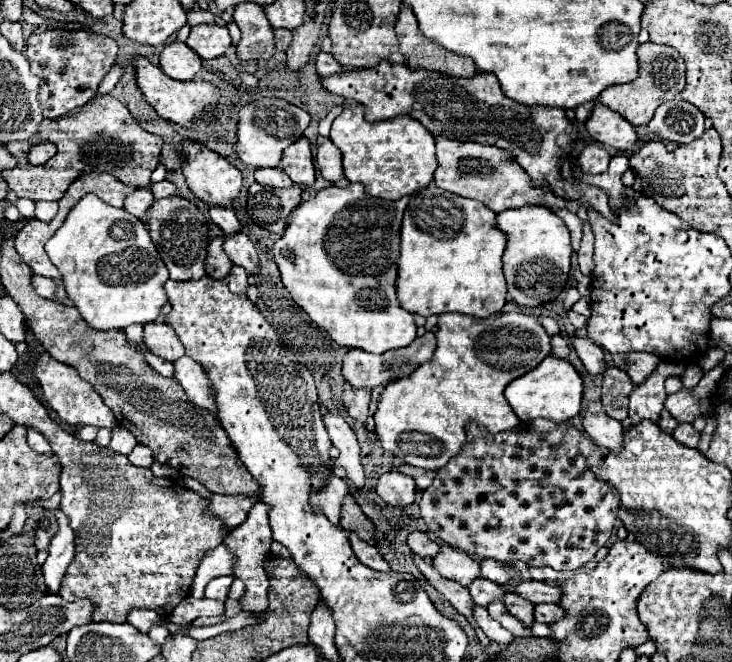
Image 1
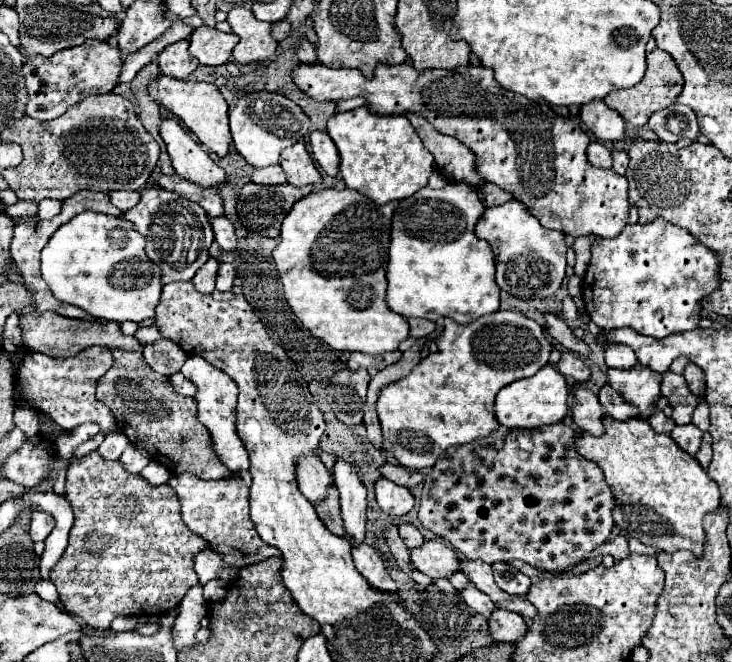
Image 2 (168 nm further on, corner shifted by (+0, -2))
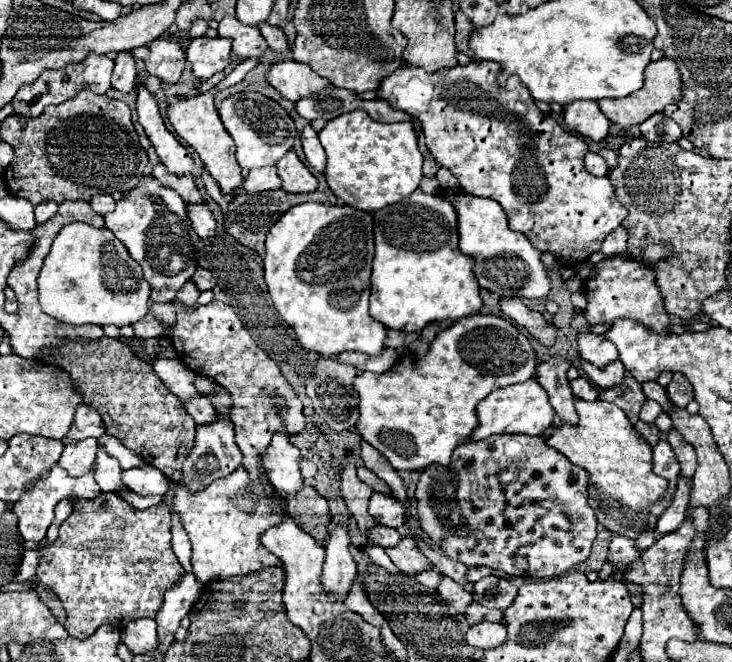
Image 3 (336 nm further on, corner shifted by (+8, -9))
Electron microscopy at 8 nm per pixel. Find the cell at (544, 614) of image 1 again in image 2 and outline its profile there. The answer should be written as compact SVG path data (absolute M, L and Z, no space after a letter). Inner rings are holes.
M513 597L511 601L499 601L499 603L495 603L495 605L501 607L501 609L507 609L507 611L519 613L519 615L525 617L525 619L533 619L535 613L537 613L535 605L531 605L531 603L529 603L527 599L523 599L523 597Z

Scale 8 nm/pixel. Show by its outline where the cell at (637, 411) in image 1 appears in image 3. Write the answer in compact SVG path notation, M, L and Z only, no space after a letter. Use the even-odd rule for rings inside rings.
M581 356L579 358L579 366L581 370L585 372L585 376L601 390L609 390L609 388L615 388L619 384L623 384L625 380L625 366L621 364L621 360L615 360L615 364L609 364L607 368L597 368L593 364L589 364L587 360L583 360Z

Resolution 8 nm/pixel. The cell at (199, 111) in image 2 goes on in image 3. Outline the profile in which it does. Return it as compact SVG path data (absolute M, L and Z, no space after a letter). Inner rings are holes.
M213 90L193 96L193 98L177 98L175 102L171 102L167 106L167 118L171 122L171 126L175 128L175 132L191 146L195 148L195 152L201 156L207 172L217 180L217 184L221 186L223 194L237 194L237 186L243 182L241 176L241 168L235 160L235 144L233 140L227 136L227 130L223 128L217 108L213 104Z

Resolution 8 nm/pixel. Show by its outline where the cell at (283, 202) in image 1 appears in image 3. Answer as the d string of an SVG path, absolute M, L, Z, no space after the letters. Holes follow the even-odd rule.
M273 190L273 192L263 192L263 194L249 194L249 192L239 192L237 196L233 196L233 200L227 206L227 214L225 214L225 230L235 236L237 242L245 244L251 250L257 250L259 254L263 254L265 250L265 234L269 232L269 228L293 206L303 204L303 202L327 202L327 196L323 192L309 192L309 194L291 194L285 190Z

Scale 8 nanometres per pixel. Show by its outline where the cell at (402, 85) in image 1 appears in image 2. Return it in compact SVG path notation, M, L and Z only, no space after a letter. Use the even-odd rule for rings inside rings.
M301 63L301 65L297 65L297 69L293 69L293 79L295 79L295 85L297 85L303 93L307 93L311 99L315 99L315 101L339 101L339 99L351 99L351 97L365 97L365 99L367 99L367 107L369 107L371 113L377 113L377 115L417 113L417 115L425 117L427 121L431 121L431 125L433 125L439 133L451 135L451 137L459 139L465 147L469 147L469 149L473 151L473 155L475 155L475 169L481 173L481 179L483 179L483 181L493 183L493 185L501 187L503 191L509 191L519 203L525 205L527 213L531 213L533 217L537 217L539 223L541 223L543 227L547 227L547 229L557 229L557 231L561 231L561 233L565 233L565 235L573 235L573 237L597 235L597 237L611 239L611 237L619 235L619 233L623 231L623 227L627 225L627 217L629 217L627 179L625 179L623 175L615 175L613 169L599 169L599 167L593 167L593 165L587 161L585 151L587 151L587 145L591 143L591 139L587 137L587 133L585 133L575 121L571 121L569 117L557 115L549 105L533 103L533 101L529 101L529 99L523 97L523 95L515 95L515 93L503 89L503 87L495 81L493 71L487 69L487 67L481 67L481 65L479 65L479 67L473 67L473 65L467 65L467 67L465 67L465 65L463 65L463 67L457 67L457 69L453 69L453 71L447 71L447 69L431 69L431 71L429 71L429 69L427 69L427 71L419 73L413 65L407 65L407 63L395 65L395 67L391 67L391 65L377 65L373 79L365 79L363 73L357 71L357 69L331 69L331 67L325 67L325 65L321 65L321 63L315 63L315 65Z

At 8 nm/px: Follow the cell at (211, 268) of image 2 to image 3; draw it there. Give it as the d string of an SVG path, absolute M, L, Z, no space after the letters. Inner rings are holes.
M185 282L183 284L183 288L177 292L177 300L179 302L183 302L183 304L187 304L187 306L193 306L195 302L197 302L197 298L199 298L199 288L195 286L195 282Z

